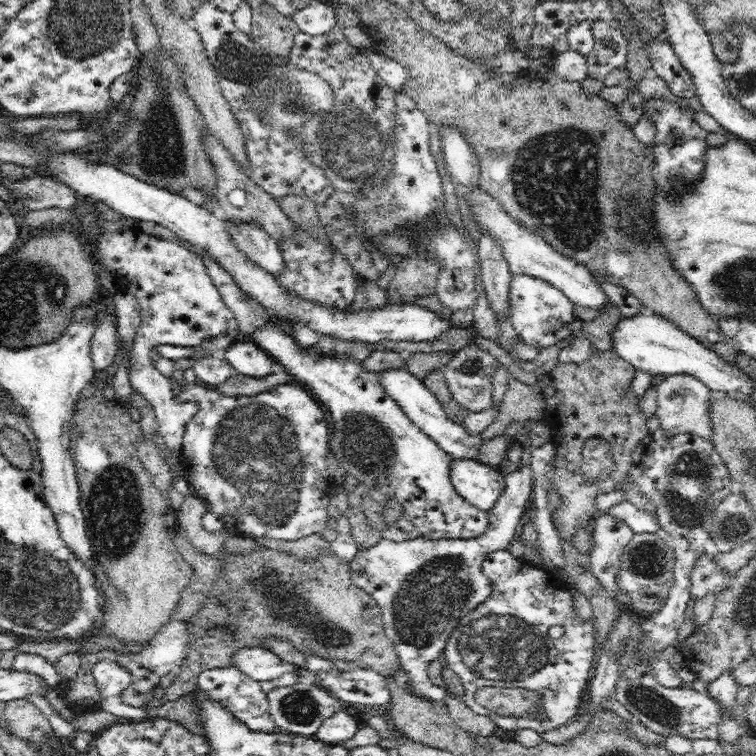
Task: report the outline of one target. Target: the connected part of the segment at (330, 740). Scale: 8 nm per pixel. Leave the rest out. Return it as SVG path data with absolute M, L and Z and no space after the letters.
M345 707L334 714L334 717L324 720L314 738L331 745L343 745L344 742L355 738L359 728L358 722L352 716L352 710Z

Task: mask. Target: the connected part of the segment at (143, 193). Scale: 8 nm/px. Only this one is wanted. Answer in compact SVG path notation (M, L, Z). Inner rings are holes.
M60 150L52 154L42 152L40 164L45 164L50 169L50 174L56 175L58 180L62 180L68 187L74 189L80 198L104 201L112 211L122 216L160 224L180 239L208 252L206 255L211 256L234 278L238 287L244 291L244 295L264 305L272 317L306 323L306 326L317 332L320 337L333 336L341 340L366 342L380 347L381 343L387 339L412 342L434 341L452 326L451 319L442 318L436 312L414 303L388 302L382 308L358 311L349 309L344 312L337 308L326 308L321 304L302 300L293 292L284 292L274 274L250 263L250 260L236 249L236 245L232 243L228 235L226 220L216 218L212 213L188 201L178 192L171 193L168 189L156 186L154 183L148 184L134 175L120 171L109 162L102 165L90 163L82 157L80 152L72 153L72 150Z

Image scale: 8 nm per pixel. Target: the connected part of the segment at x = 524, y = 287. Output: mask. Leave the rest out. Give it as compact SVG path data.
M514 275L509 288L507 318L522 340L540 350L553 346L564 338L576 338L582 332L583 321L572 313L573 305L573 302L552 284L528 275Z

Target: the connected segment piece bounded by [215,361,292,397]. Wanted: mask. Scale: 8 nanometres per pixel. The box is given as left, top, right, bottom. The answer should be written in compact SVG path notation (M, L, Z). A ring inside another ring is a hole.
M274 361L275 369L266 376L253 377L235 372L226 382L219 384L216 391L224 396L252 396L259 392L268 392L276 389L279 384L292 382L290 376L280 363Z

